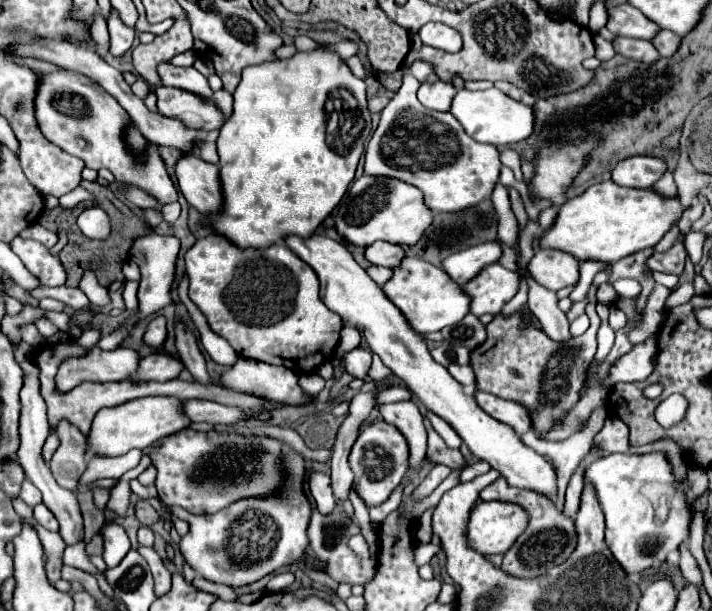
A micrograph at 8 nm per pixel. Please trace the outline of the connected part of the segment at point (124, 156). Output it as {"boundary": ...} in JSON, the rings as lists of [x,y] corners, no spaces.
{"boundary":[[[54,72],[42,76],[36,96],[36,120],[50,142],[60,146],[64,152],[82,158],[88,168],[108,168],[116,182],[138,186],[152,194],[158,204],[178,200],[178,190],[166,170],[160,148],[156,144],[148,144],[142,154],[134,154],[126,144],[126,126],[130,126],[130,116],[112,96],[98,88],[98,84],[88,80],[88,76],[78,72]]]}

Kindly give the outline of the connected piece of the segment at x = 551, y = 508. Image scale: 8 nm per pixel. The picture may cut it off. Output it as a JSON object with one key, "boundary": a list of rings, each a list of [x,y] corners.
{"boundary":[[[500,476],[498,480],[494,480],[494,484],[486,486],[480,492],[480,498],[482,500],[500,500],[500,502],[510,502],[510,504],[522,504],[522,508],[526,508],[526,512],[528,512],[528,526],[526,526],[524,534],[518,536],[518,540],[504,554],[504,560],[502,560],[502,572],[506,572],[508,576],[534,580],[534,578],[546,574],[550,568],[562,564],[574,552],[574,548],[576,548],[574,522],[570,518],[566,518],[562,512],[558,512],[556,504],[552,500],[548,500],[546,496],[536,494],[532,490],[512,488]]]}

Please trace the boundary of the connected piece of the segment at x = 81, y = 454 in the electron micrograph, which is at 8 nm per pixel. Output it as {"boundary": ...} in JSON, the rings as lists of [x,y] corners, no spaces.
{"boundary":[[[58,424],[54,432],[60,438],[60,446],[56,454],[50,460],[52,476],[58,480],[58,484],[70,492],[76,492],[78,480],[86,468],[86,436],[74,428],[74,424]]]}

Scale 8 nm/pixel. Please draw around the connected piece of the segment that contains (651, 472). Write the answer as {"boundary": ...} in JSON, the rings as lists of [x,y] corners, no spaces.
{"boundary":[[[662,452],[654,454],[610,454],[594,460],[584,470],[584,482],[590,484],[596,492],[596,498],[602,506],[602,512],[606,516],[606,544],[618,564],[624,568],[626,574],[640,574],[648,568],[658,568],[668,552],[672,548],[678,548],[688,538],[688,526],[690,526],[690,486],[684,482],[682,486],[674,484],[672,464]]]}

